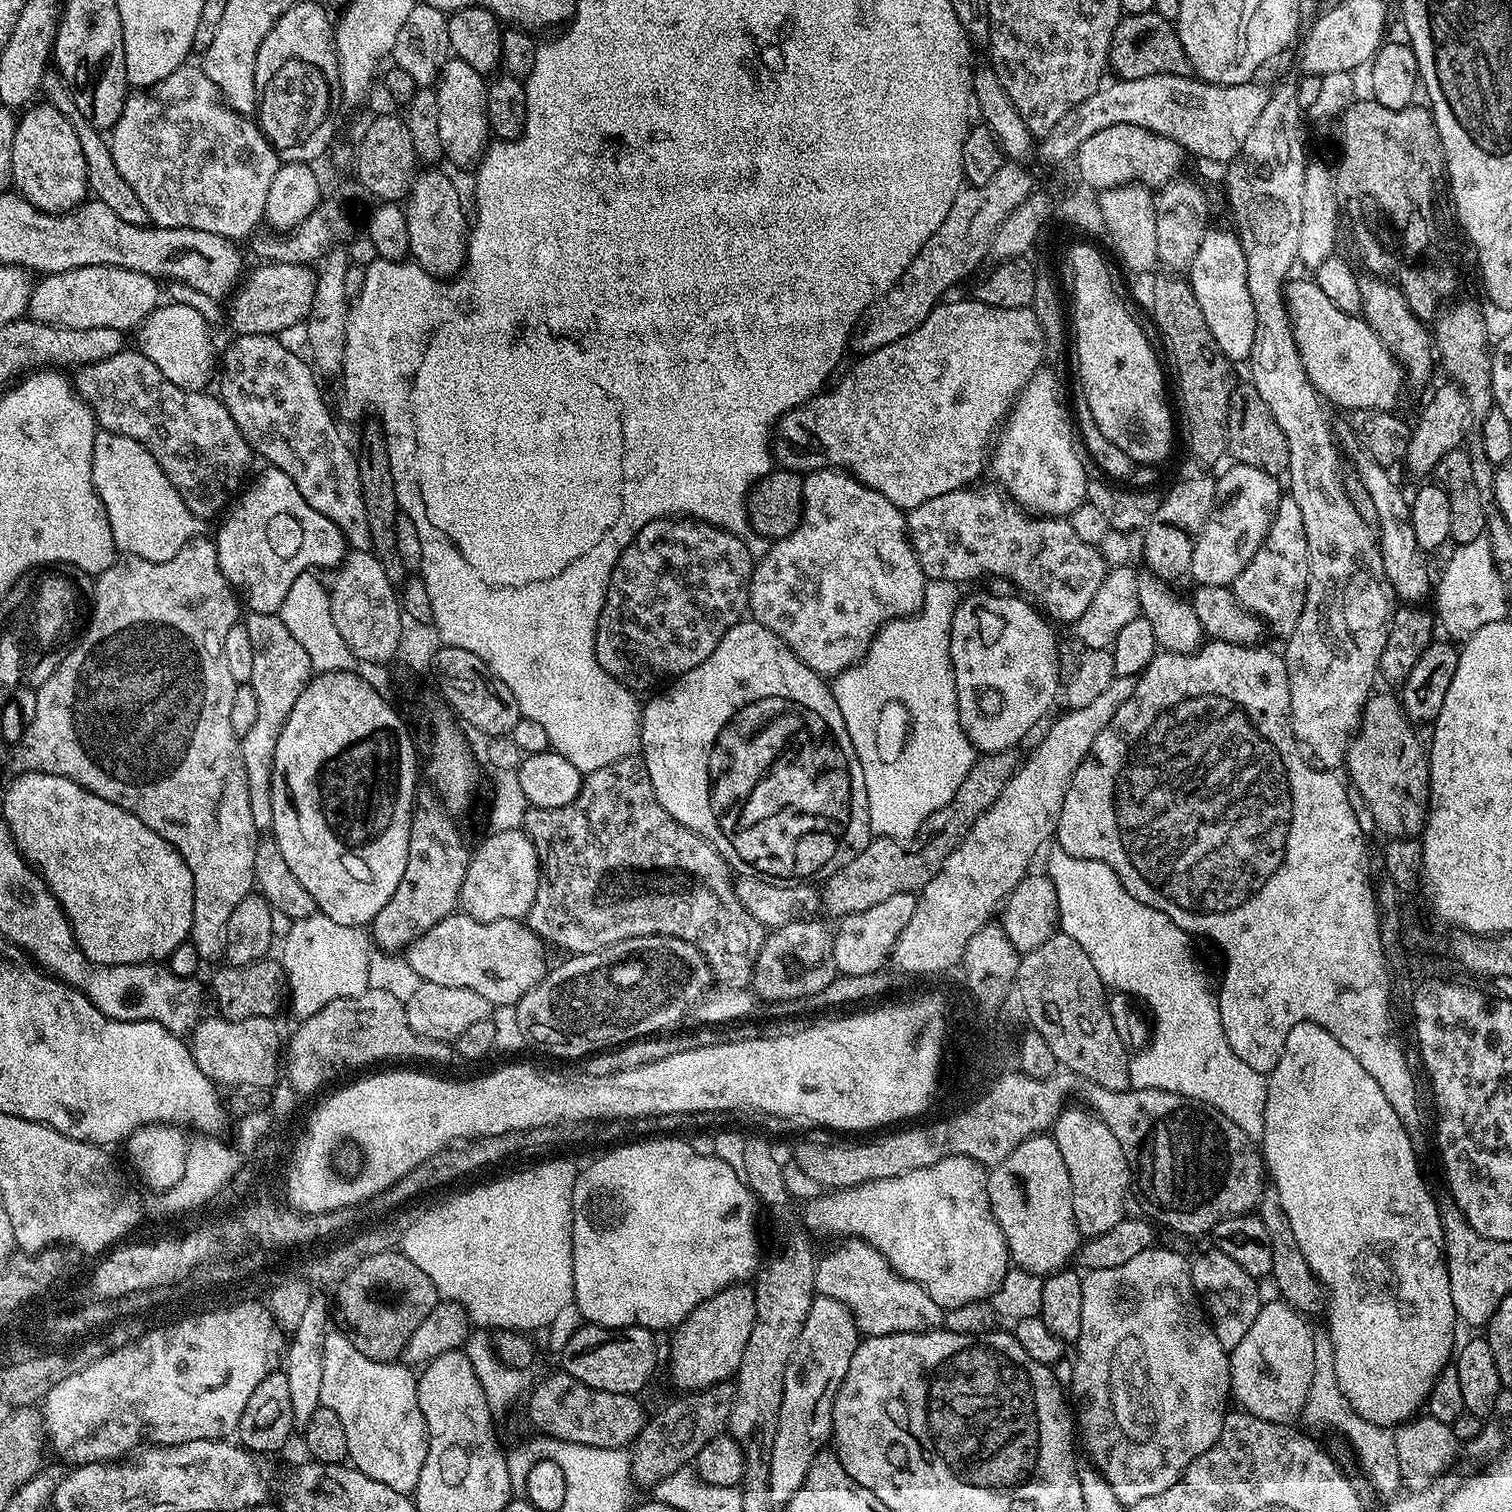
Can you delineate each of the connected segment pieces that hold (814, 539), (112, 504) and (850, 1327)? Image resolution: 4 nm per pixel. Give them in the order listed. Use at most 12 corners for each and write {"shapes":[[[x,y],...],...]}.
{"shapes":[[[834,468],[759,557],[751,619],[819,676],[924,606],[905,513]],[[97,431],[92,481],[121,553],[166,562],[198,532],[138,441]],[[817,1295],[786,1366],[768,1452],[787,1506],[833,1439],[834,1398],[862,1333]]]}

